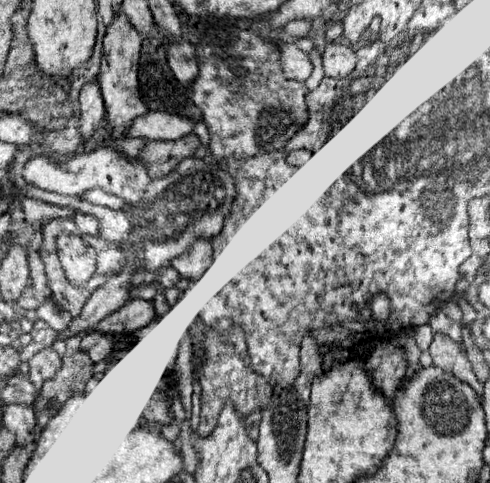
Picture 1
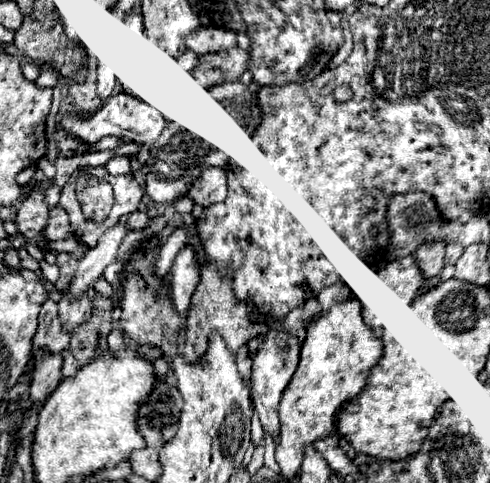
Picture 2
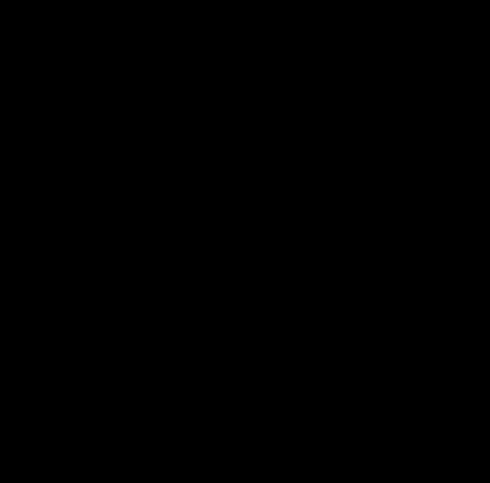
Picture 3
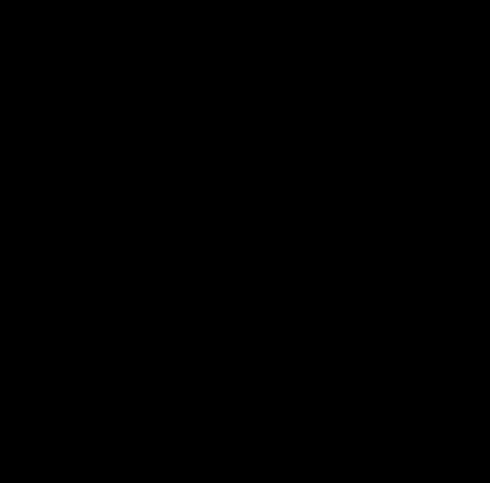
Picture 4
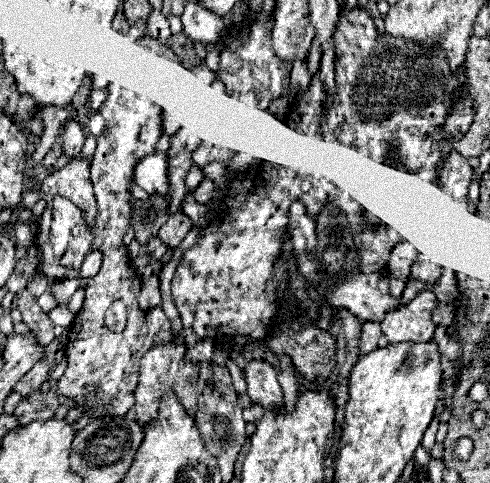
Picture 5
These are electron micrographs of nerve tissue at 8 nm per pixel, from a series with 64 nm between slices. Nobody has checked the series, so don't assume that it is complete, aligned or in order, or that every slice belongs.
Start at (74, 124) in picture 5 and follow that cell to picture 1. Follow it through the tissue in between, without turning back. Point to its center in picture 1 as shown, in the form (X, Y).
(92, 109)

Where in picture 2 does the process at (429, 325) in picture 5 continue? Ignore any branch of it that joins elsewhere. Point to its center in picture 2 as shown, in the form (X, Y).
(471, 264)

